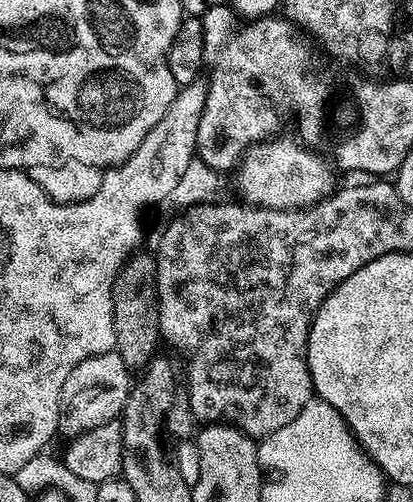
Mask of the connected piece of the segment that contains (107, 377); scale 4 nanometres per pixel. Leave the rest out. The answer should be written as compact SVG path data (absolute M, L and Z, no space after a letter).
M115 350L80 361L80 365L68 373L68 381L64 381L60 391L59 436L69 441L99 425L113 422L121 416L131 386L132 372Z

